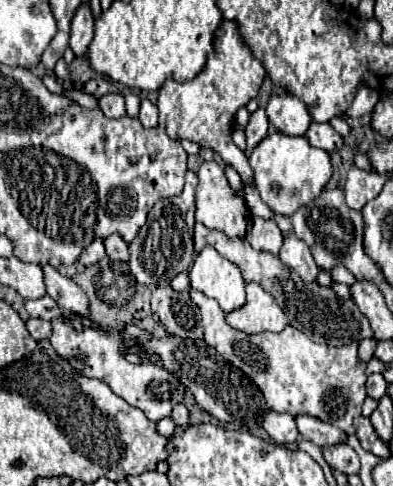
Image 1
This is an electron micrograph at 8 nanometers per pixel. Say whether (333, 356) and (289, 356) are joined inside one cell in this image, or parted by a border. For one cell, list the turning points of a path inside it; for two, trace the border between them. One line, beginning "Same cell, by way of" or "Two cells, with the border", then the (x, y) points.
Same cell, by way of (311, 354)

